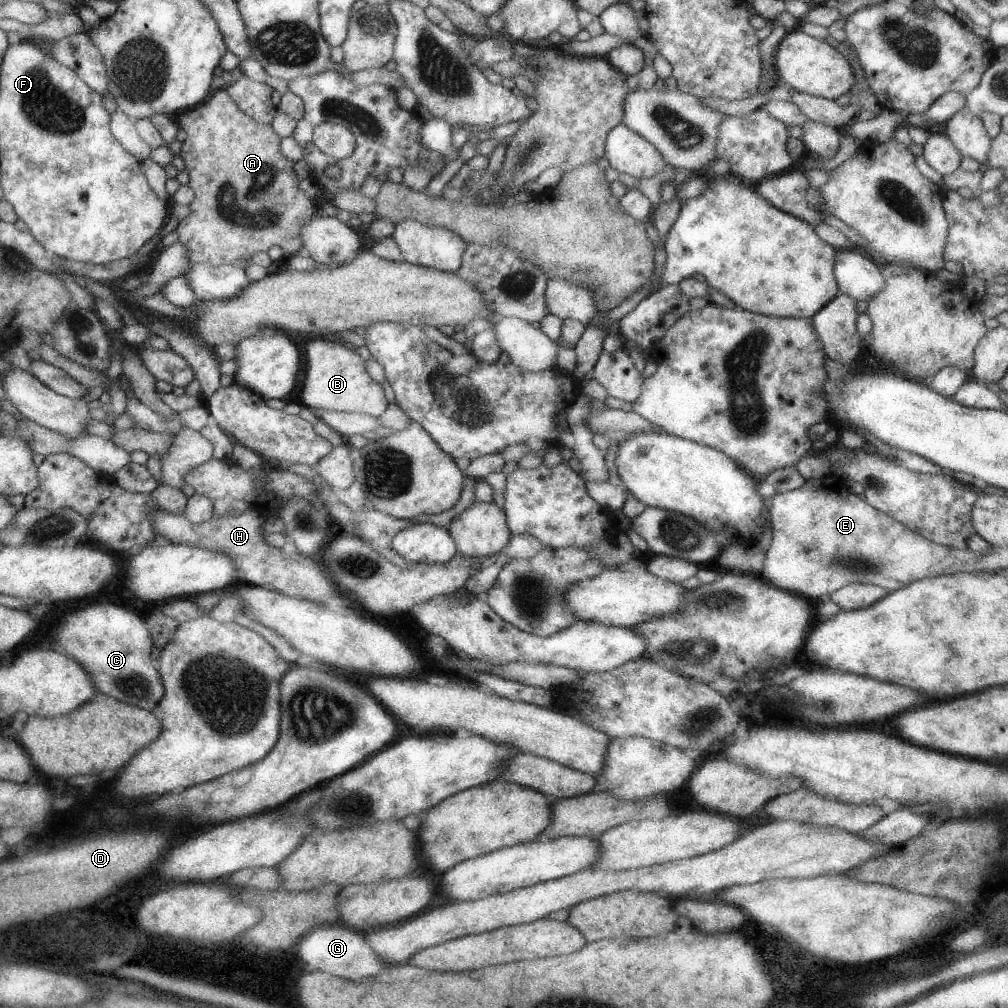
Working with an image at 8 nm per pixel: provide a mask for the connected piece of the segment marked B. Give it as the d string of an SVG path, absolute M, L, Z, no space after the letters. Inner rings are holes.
M313 338L305 350L305 375L299 400L312 411L363 412L369 416L381 416L387 408L381 385L369 377L364 360L354 351L337 342Z

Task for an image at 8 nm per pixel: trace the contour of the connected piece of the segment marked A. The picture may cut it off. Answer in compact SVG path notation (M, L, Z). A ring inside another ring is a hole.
M225 88L211 90L201 104L179 112L173 119L186 134L181 143L180 157L187 170L187 184L194 194L188 204L189 214L179 219L175 226L177 243L185 246L190 262L212 267L237 265L241 268L246 266L246 259L251 255L266 252L273 244L282 248L285 257L302 251L299 228L307 224L317 210L313 199L297 188L299 180L293 172L294 162L281 154L281 139L271 130L271 125L257 124L253 118L245 116Z

